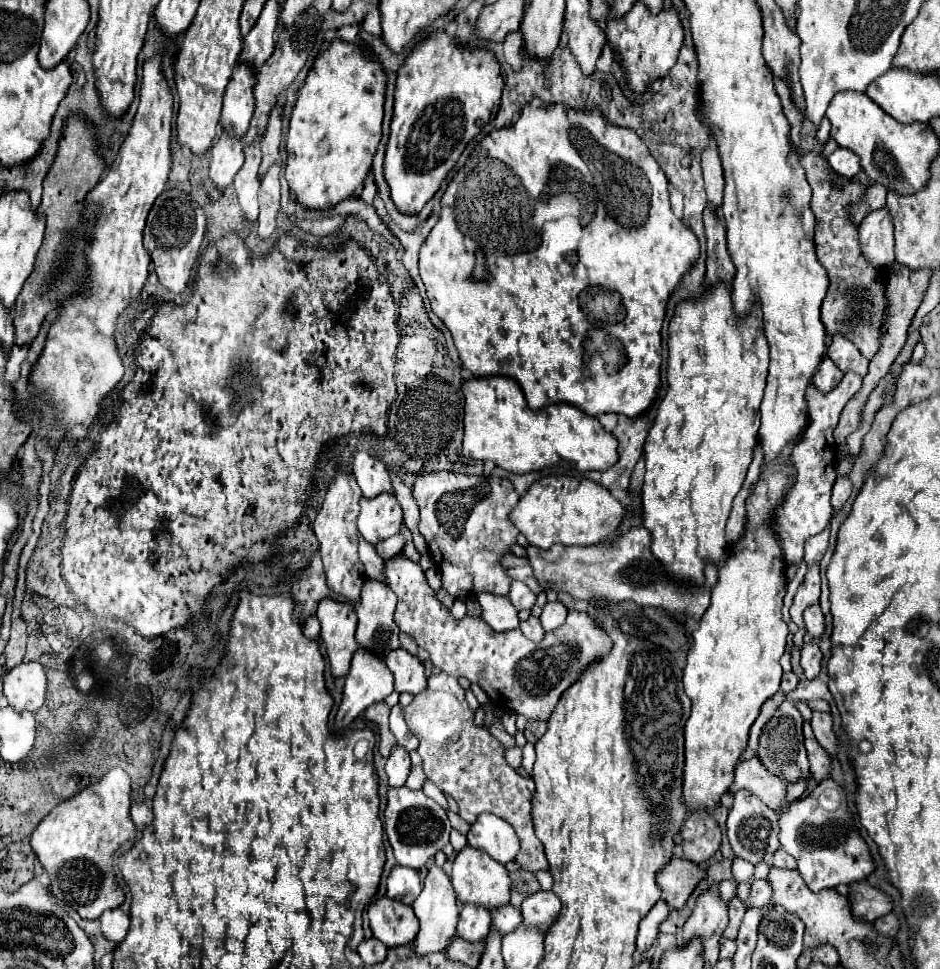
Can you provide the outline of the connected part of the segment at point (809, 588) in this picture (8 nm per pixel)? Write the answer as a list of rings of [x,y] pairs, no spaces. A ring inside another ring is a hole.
[[[815,562],[813,566],[809,566],[809,570],[805,574],[805,580],[799,584],[799,590],[797,590],[795,598],[793,598],[793,606],[789,610],[793,622],[799,628],[805,626],[803,624],[803,610],[805,610],[805,606],[811,606],[813,602],[819,600],[819,586],[821,586],[821,582],[819,582],[819,564]]]

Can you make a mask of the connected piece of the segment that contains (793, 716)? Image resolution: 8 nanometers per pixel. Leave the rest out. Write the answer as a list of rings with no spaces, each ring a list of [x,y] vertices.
[[[783,702],[773,718],[763,726],[761,738],[759,738],[759,748],[757,748],[757,758],[761,760],[761,764],[777,774],[779,778],[783,778],[789,784],[795,784],[801,778],[809,778],[809,762],[807,762],[807,752],[805,752],[805,744],[803,744],[803,734],[801,734],[801,726],[803,726],[803,718],[799,714],[799,710],[795,708],[793,702]]]

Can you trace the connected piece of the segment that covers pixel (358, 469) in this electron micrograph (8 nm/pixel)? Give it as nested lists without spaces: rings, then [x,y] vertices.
[[[367,452],[353,454],[353,476],[365,498],[373,498],[381,492],[393,494],[393,486],[391,486],[385,464],[381,460],[369,456]]]

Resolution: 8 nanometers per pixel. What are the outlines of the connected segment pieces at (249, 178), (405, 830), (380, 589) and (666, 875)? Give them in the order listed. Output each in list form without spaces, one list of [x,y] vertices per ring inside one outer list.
[[[255,140],[249,146],[245,146],[245,164],[241,166],[241,170],[237,172],[237,176],[233,180],[241,210],[245,212],[249,222],[255,222],[257,214],[259,214],[259,204],[257,204],[259,164],[261,164],[261,150],[259,150],[259,142]]]
[[[407,786],[389,788],[389,802],[383,814],[385,814],[385,834],[395,852],[397,864],[401,866],[419,870],[449,842],[451,824],[447,812],[435,800],[425,796],[423,790],[411,790]]]
[[[367,580],[361,590],[357,606],[357,632],[359,646],[385,658],[387,650],[399,648],[399,628],[393,622],[397,596],[379,580]]]
[[[673,856],[671,862],[659,872],[657,884],[663,890],[663,900],[671,908],[683,908],[687,898],[693,894],[693,890],[705,876],[707,872],[703,866]]]

